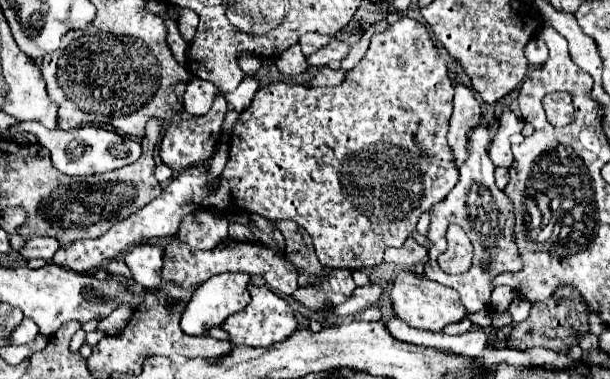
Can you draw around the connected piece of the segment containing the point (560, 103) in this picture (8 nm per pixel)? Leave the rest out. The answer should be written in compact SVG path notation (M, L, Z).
M569 93L545 95L543 107L547 113L547 121L555 127L563 127L565 123L573 121L573 101L569 99Z

